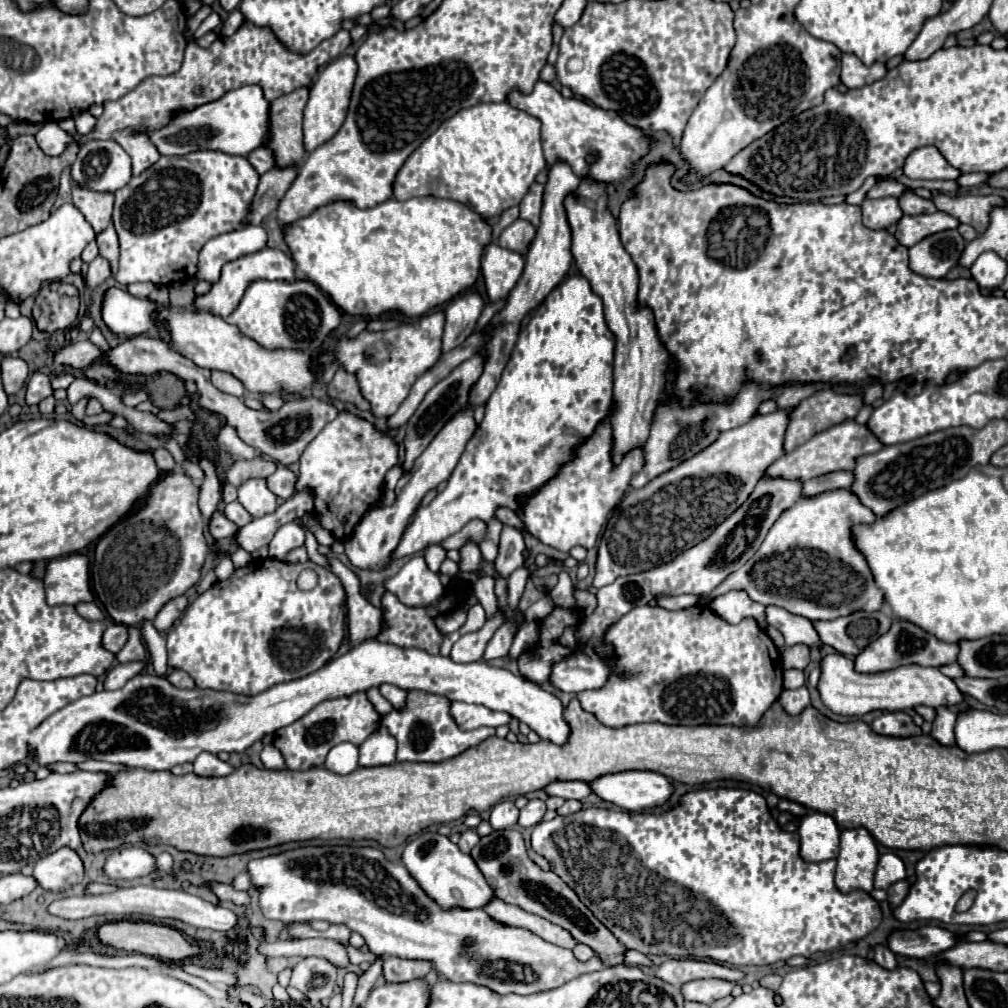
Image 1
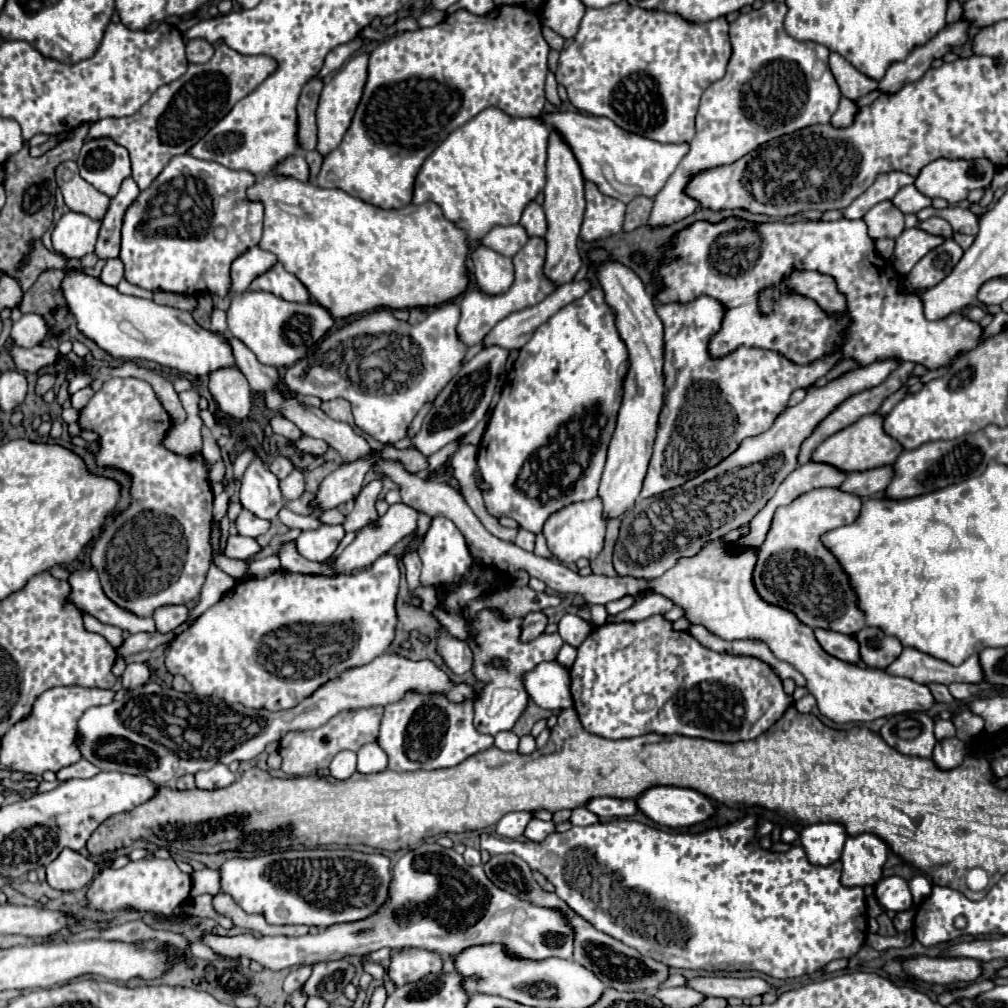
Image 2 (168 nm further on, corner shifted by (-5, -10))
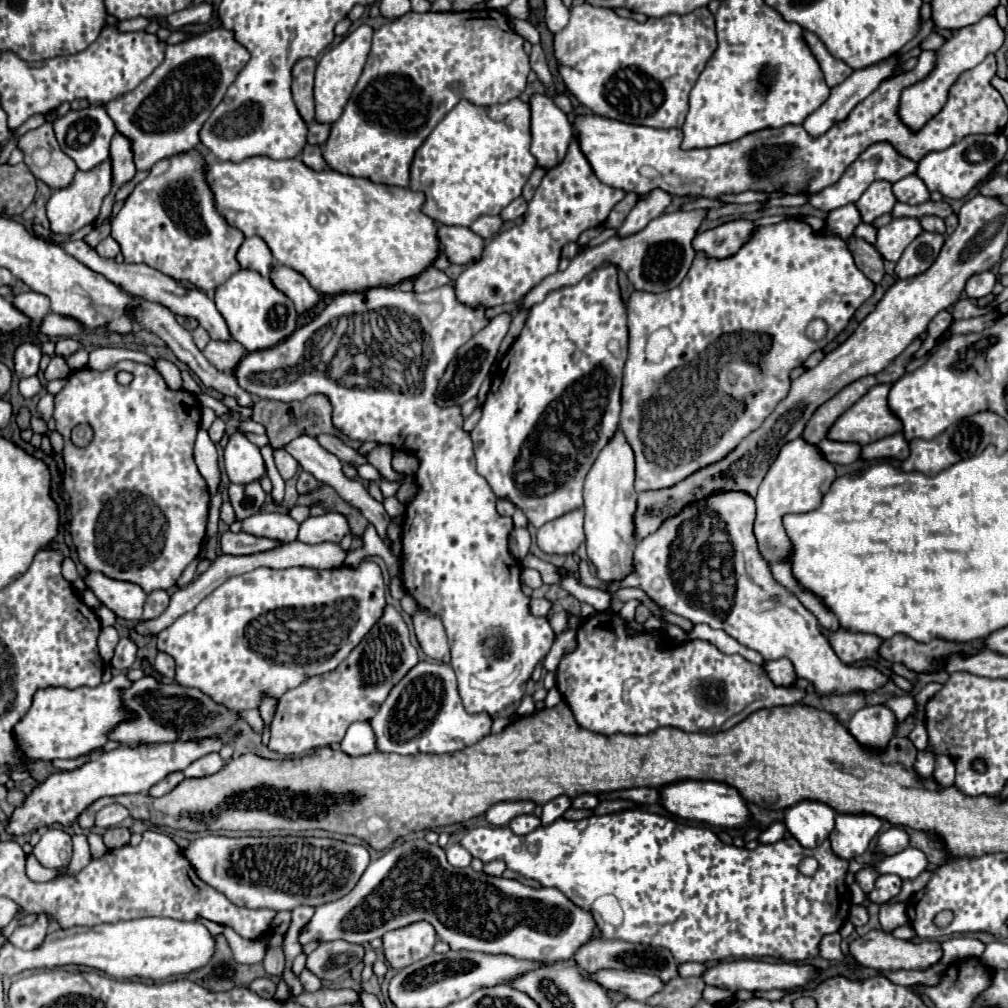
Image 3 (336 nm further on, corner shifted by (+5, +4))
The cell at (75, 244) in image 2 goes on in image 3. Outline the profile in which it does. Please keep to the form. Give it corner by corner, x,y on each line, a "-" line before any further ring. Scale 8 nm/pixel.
110,158
104,160
100,166
82,172
76,172
76,178
72,178
72,184
66,188
58,188
52,192
48,204
46,204
46,212
48,212
48,220
50,220
50,228
56,234
74,234
80,228
84,228
88,222
92,222
98,214
100,214
100,206
102,200
108,196
112,188
112,164

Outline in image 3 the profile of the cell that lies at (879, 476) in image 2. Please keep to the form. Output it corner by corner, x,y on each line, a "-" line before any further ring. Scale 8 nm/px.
902,432
886,436
886,438
876,440
862,448
862,458
868,458
868,460
878,460
878,458
904,460
904,458
908,458
908,454
910,454
908,440
904,438

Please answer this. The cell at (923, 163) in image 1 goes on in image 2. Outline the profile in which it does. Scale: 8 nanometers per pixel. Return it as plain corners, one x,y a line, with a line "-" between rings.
938,158
920,170
914,186
928,198
944,198
950,204
958,204
970,190
988,188
994,174
996,170
988,160

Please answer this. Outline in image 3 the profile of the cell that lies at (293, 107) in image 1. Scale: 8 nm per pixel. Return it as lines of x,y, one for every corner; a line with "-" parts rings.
302,58
292,68
292,96
306,124
314,120
314,98
312,98
314,70
316,70
314,58

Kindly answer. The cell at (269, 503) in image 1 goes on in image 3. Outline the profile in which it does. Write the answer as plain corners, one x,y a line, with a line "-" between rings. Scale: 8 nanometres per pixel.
232,432
228,436
228,444
224,448
224,466
230,482
234,484
248,484
252,480
260,480
266,470
260,448
254,446
240,432

